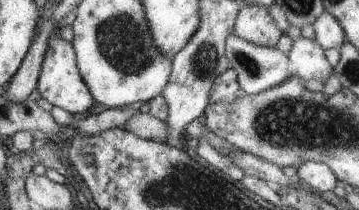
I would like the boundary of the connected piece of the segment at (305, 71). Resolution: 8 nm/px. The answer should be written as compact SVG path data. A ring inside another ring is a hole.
M298 37L287 53L292 74L302 81L316 78L324 80L331 75L332 67L324 55L324 49L314 40L306 37Z

